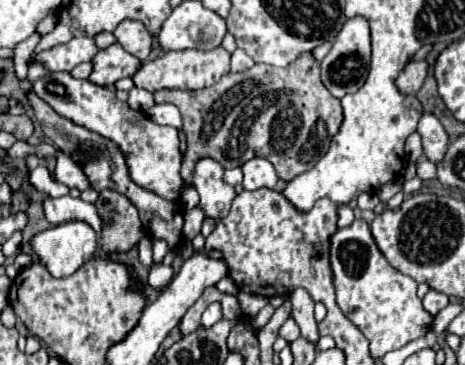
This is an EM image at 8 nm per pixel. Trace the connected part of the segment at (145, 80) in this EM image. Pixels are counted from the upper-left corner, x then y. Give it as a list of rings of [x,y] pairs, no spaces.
[[[217,46],[213,50],[179,50],[179,52],[165,52],[163,56],[155,58],[155,60],[147,60],[139,66],[139,70],[133,76],[133,82],[137,88],[145,88],[149,92],[157,92],[157,90],[199,90],[199,88],[207,88],[211,84],[215,84],[221,76],[225,76],[229,72],[229,58],[231,54],[223,48]]]

